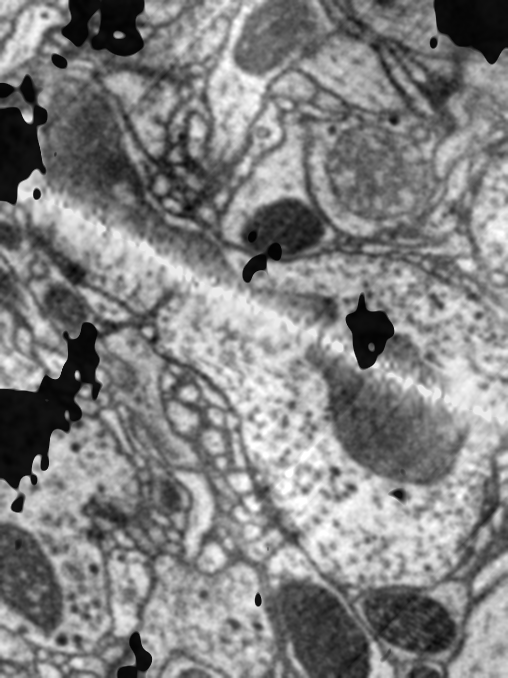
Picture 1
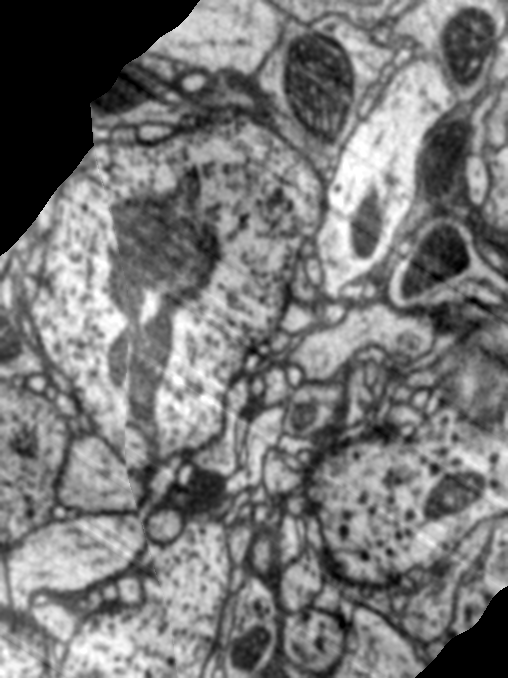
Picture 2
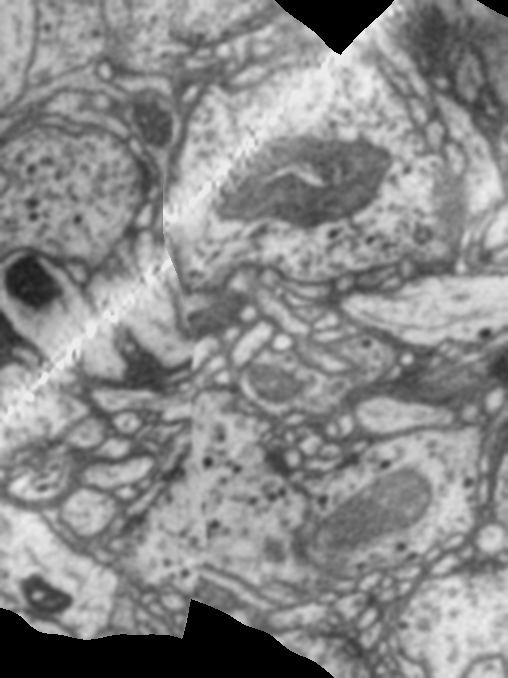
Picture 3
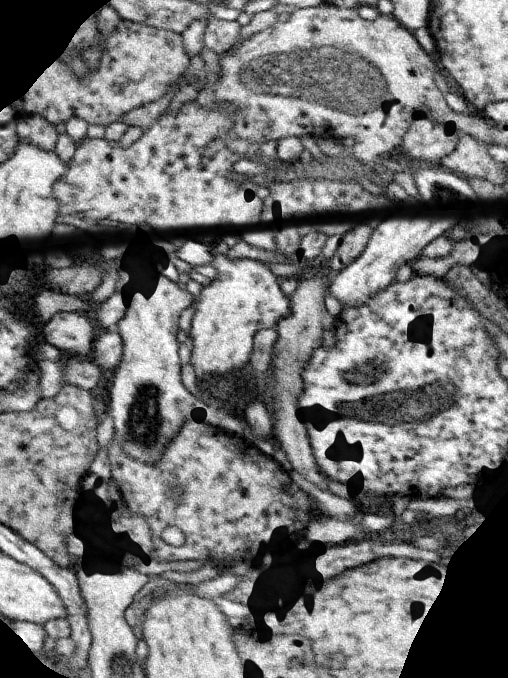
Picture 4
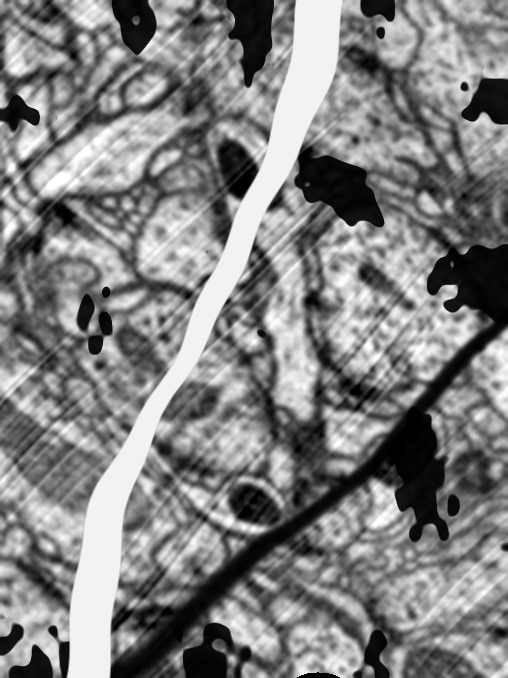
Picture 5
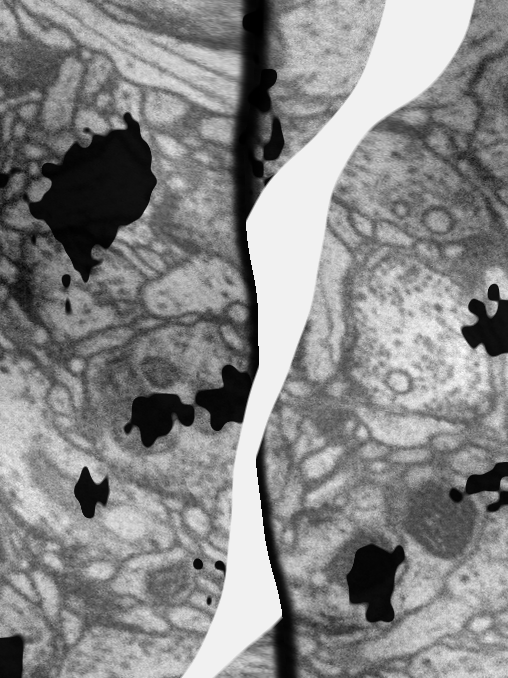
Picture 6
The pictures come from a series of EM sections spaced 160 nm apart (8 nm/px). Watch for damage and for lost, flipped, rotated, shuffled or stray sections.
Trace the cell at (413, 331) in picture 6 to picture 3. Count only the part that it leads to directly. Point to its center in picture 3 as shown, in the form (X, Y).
(353, 180)

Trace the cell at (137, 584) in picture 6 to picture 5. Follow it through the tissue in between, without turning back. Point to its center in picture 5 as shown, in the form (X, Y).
(202, 550)

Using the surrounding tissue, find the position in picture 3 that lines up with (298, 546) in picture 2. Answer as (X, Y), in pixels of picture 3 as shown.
(139, 481)

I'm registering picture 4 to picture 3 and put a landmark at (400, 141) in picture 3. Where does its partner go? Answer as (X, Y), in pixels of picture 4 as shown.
(497, 380)

